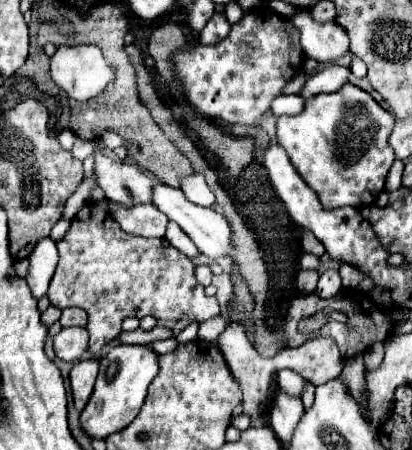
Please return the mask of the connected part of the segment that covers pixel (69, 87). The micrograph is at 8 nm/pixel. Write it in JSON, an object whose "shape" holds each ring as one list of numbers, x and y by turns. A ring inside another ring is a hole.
{"shape":[[59,46,51,58,51,76,71,100,91,100,109,86,115,78,115,68,111,68,99,46]]}

